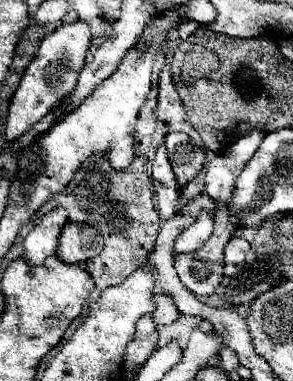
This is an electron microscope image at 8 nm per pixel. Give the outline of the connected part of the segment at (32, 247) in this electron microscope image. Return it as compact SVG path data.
M54 208L46 216L38 220L38 224L30 230L30 234L24 238L24 258L28 264L38 266L44 264L48 256L54 256L58 250L58 238L68 222L68 212L64 208Z

